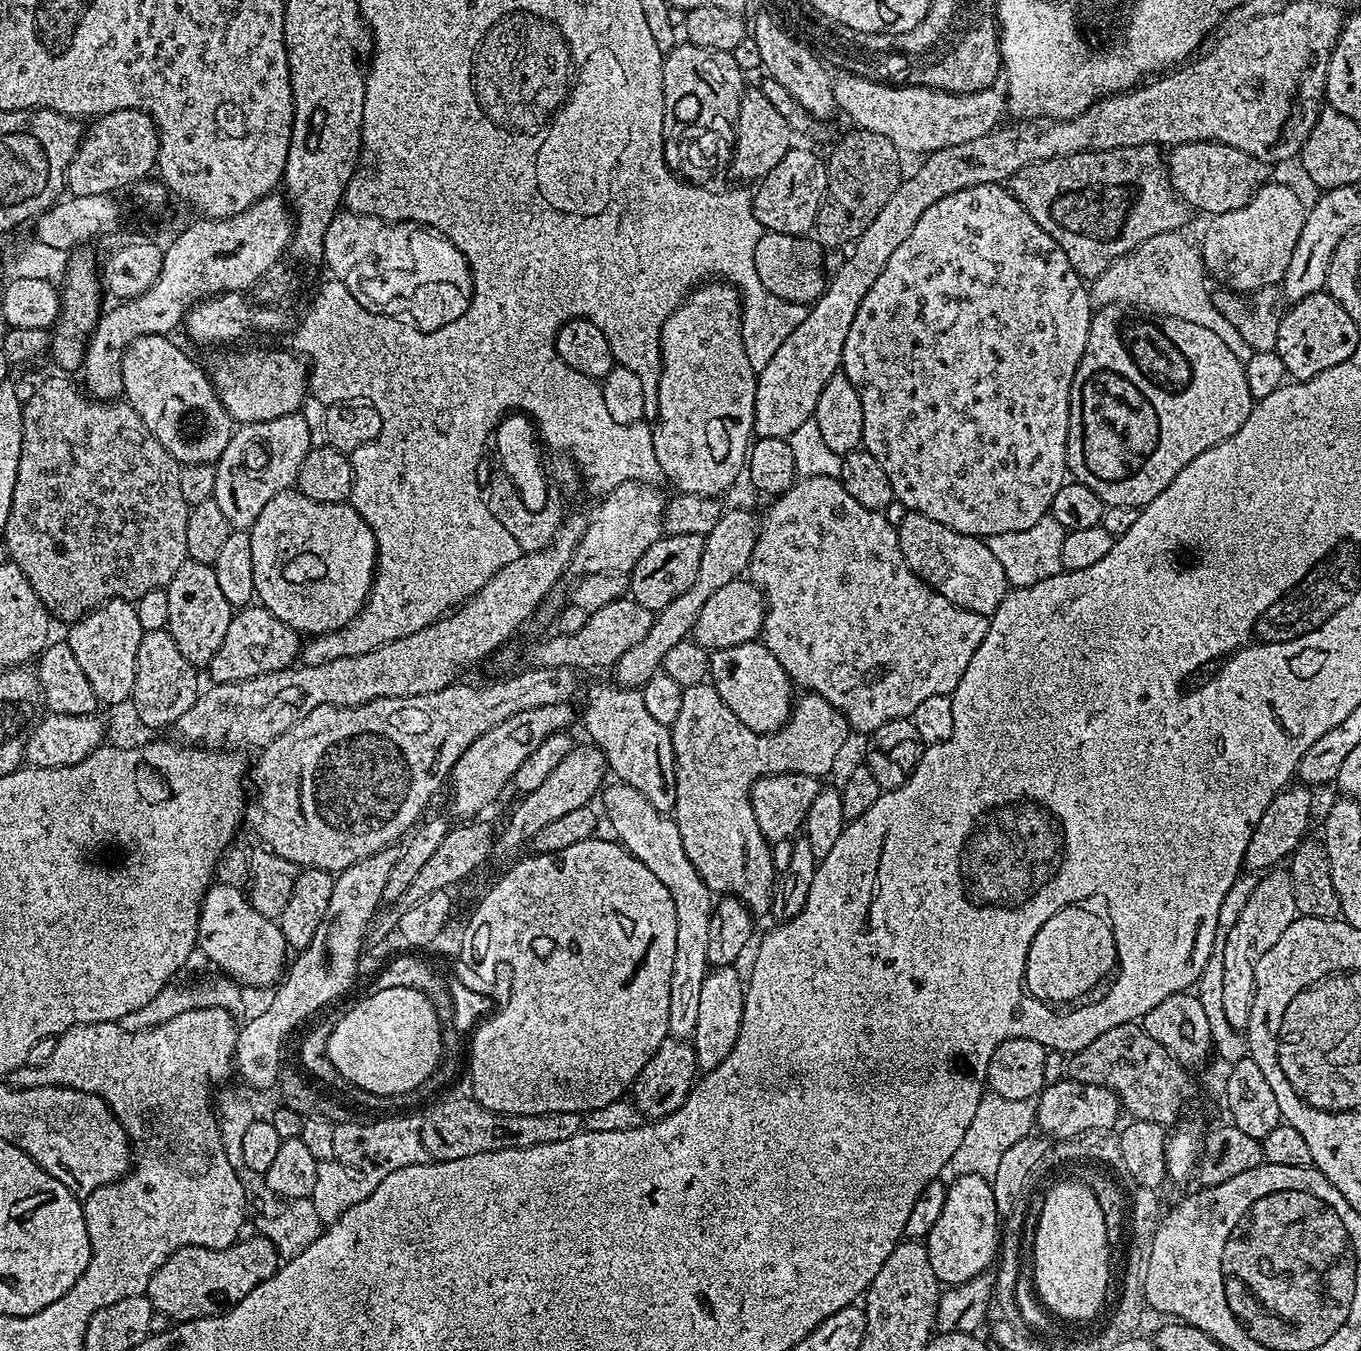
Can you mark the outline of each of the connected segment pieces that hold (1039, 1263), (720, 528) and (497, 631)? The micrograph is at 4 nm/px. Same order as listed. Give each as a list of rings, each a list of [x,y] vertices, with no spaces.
[[[1064,1180],[1043,1194],[1042,1201],[1033,1258],[1035,1290],[1039,1303],[1053,1317],[1092,1320],[1099,1314],[1108,1296],[1110,1245],[1098,1198],[1094,1198],[1087,1183]]]
[[[732,508],[721,515],[718,526],[710,530],[704,537],[704,549],[702,550],[702,566],[698,566],[698,578],[694,578],[694,586],[686,590],[686,594],[678,594],[670,606],[666,606],[660,612],[655,613],[652,625],[646,638],[630,646],[622,658],[614,665],[616,672],[615,683],[622,688],[643,688],[646,682],[655,672],[661,671],[666,653],[678,642],[689,639],[692,635],[692,627],[698,622],[698,614],[702,614],[702,606],[706,606],[706,598],[714,594],[726,582],[739,580],[748,571],[748,563],[752,560],[754,546],[756,545],[756,534],[758,531],[757,517],[752,517],[744,508]]]
[[[565,515],[564,521],[556,532],[556,537],[538,552],[529,552],[514,558],[514,562],[506,562],[494,578],[485,582],[473,596],[468,597],[455,610],[440,617],[435,624],[428,624],[422,630],[410,634],[406,638],[398,638],[386,646],[378,646],[378,650],[370,650],[370,654],[358,654],[338,658],[335,662],[326,662],[322,666],[293,666],[280,672],[258,674],[249,680],[212,684],[205,687],[200,697],[178,718],[174,725],[181,741],[192,746],[211,748],[213,750],[259,750],[265,748],[274,738],[286,734],[290,726],[302,722],[310,710],[318,706],[334,706],[335,708],[353,708],[378,698],[402,698],[430,694],[434,690],[442,690],[447,684],[457,683],[459,672],[467,670],[471,664],[487,658],[496,652],[527,620],[533,619],[540,603],[548,597],[548,593],[561,583],[564,571],[569,571],[572,555],[578,546],[582,534],[586,530],[589,517]]]

